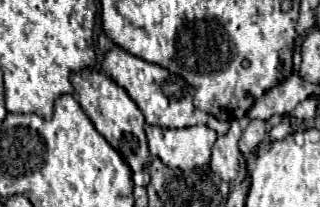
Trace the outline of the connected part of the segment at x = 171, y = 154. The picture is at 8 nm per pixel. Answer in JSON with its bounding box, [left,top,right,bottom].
[146,126,218,168]

